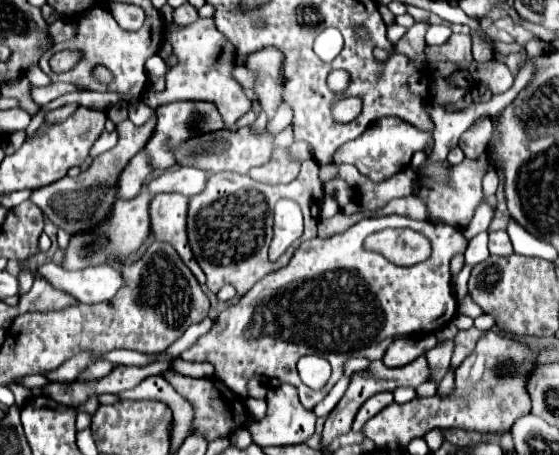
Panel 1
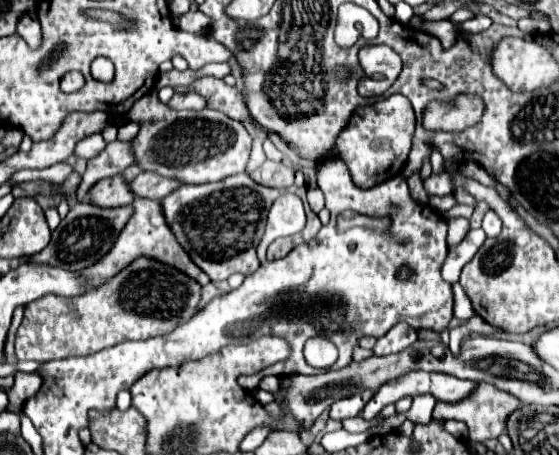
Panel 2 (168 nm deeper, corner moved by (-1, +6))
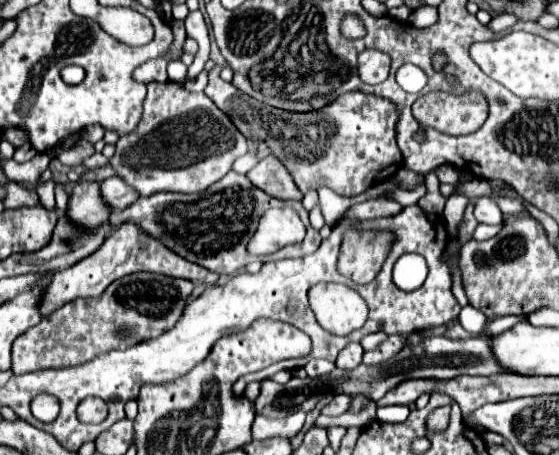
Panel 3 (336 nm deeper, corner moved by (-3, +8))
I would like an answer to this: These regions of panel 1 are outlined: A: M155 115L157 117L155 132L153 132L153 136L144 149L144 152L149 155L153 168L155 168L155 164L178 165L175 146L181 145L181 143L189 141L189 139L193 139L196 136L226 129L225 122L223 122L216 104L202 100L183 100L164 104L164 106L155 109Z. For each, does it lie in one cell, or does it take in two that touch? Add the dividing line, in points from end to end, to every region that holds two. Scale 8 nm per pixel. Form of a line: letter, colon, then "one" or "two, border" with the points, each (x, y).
A: one

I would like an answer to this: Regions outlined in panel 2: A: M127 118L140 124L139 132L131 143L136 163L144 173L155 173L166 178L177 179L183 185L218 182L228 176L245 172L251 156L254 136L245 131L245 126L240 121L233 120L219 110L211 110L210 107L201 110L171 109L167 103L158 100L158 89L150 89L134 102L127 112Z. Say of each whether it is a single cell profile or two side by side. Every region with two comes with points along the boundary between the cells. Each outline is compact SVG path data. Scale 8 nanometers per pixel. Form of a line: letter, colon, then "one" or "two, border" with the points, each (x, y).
A: one

